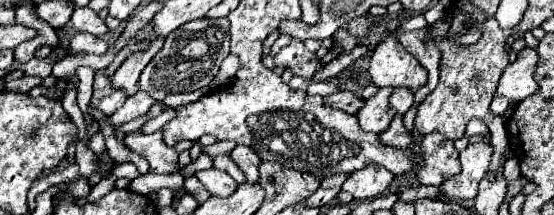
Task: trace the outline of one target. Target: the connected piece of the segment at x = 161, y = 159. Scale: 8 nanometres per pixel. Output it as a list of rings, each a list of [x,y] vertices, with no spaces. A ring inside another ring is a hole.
[[[128,132],[124,134],[124,144],[148,160],[152,174],[178,172],[178,152],[162,142],[162,132]]]

